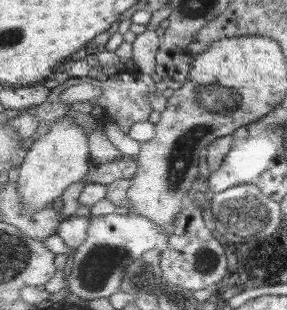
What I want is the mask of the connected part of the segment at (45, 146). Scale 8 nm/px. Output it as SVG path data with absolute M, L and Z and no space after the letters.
M57 114L49 131L33 144L19 168L16 184L25 204L25 213L40 212L56 198L62 198L68 187L86 179L92 163L89 135L85 128L70 117L60 117Z

